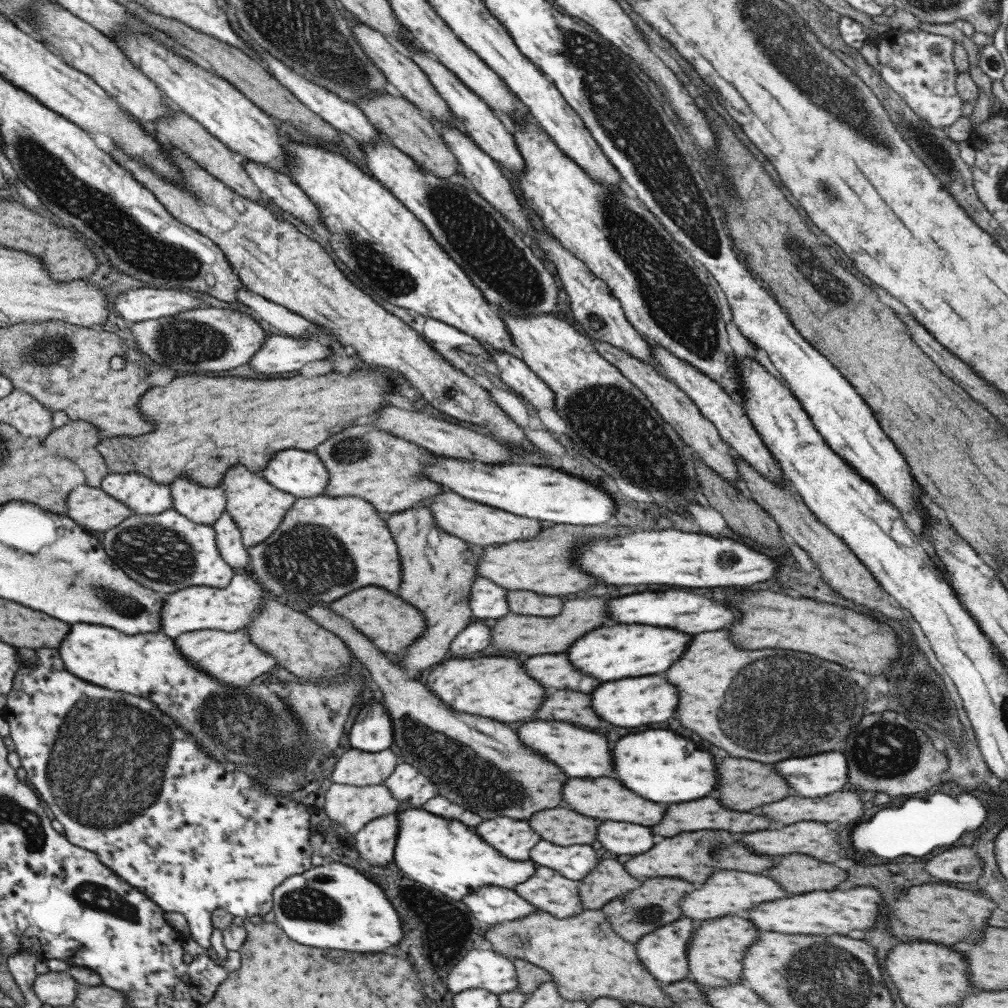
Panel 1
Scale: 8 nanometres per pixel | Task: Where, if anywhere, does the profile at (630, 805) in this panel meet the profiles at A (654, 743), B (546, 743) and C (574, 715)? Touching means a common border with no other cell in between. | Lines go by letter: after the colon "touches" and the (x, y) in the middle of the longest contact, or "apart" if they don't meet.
A: touches (636, 794)
B: touches (591, 778)
C: apart

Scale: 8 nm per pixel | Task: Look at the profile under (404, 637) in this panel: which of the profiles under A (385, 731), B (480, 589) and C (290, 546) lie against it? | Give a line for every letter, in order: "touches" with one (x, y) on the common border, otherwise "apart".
A: apart
B: apart
C: touches (361, 587)

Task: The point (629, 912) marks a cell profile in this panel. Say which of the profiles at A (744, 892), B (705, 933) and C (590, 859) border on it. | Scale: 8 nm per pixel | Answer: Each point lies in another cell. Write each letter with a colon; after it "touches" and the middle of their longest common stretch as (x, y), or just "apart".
A: touches (682, 898)
B: apart
C: apart

